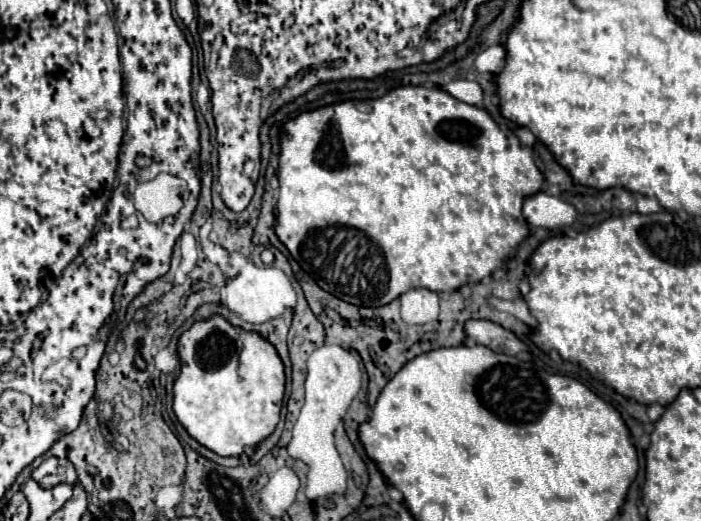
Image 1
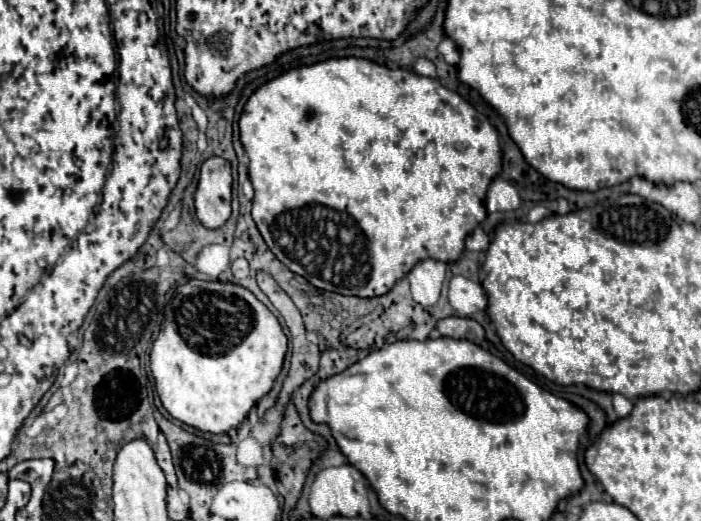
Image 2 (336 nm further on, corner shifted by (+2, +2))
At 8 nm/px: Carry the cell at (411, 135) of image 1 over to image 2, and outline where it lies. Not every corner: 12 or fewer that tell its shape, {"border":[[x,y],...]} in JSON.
{"border":[[343,56],[239,116],[269,250],[381,296],[501,170],[457,92]]}

